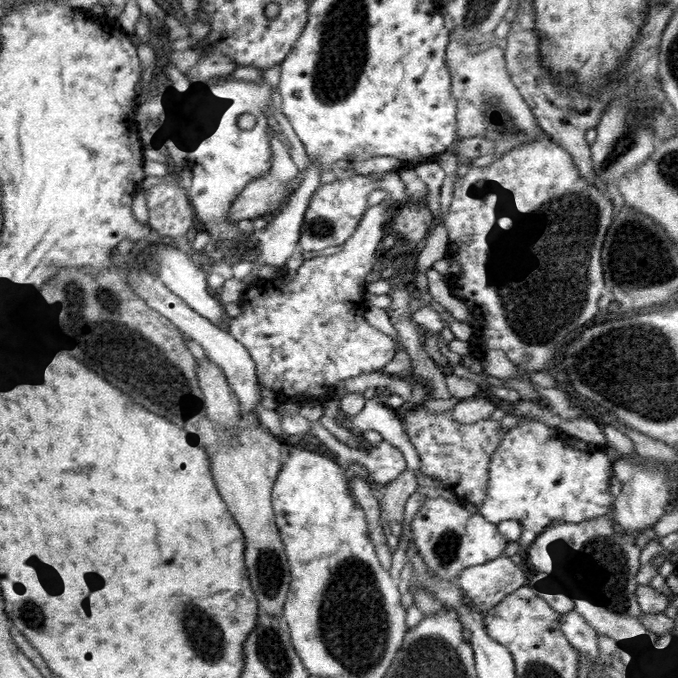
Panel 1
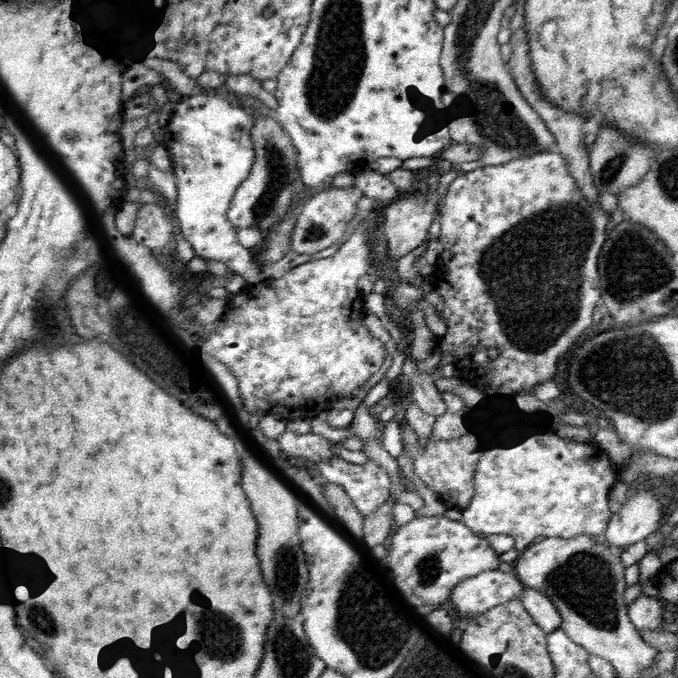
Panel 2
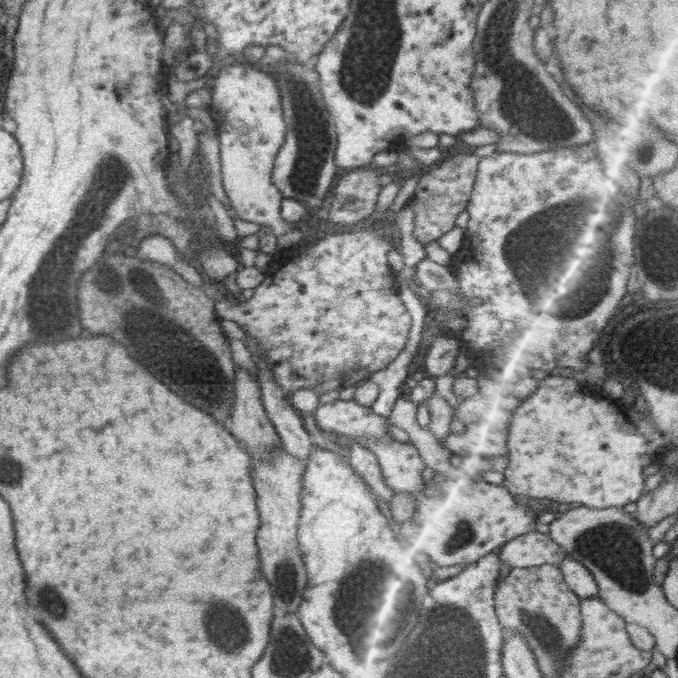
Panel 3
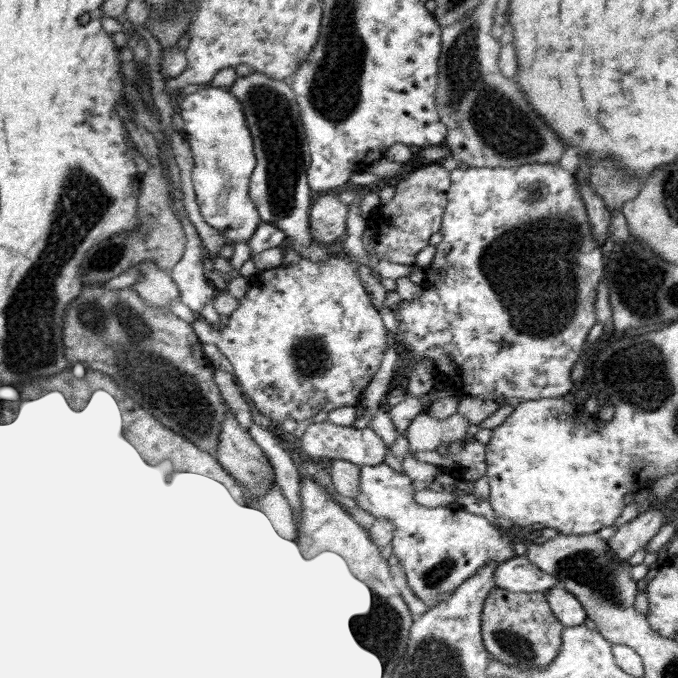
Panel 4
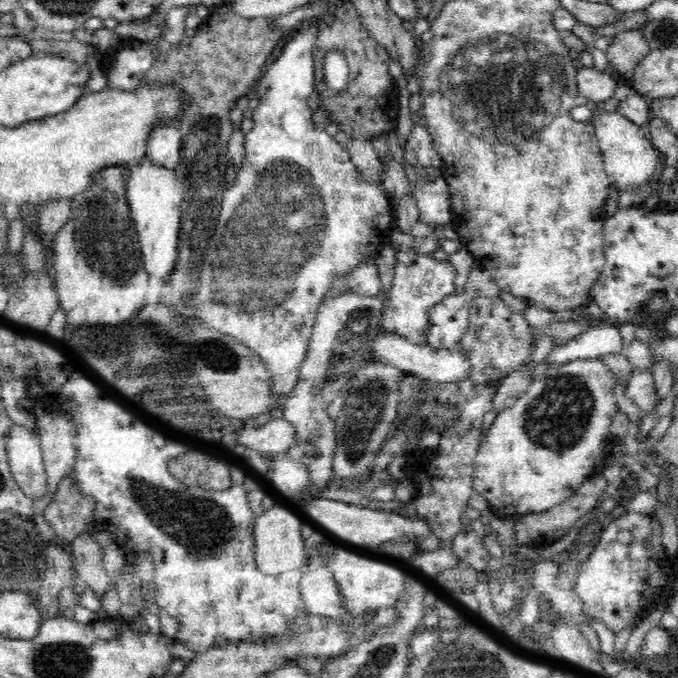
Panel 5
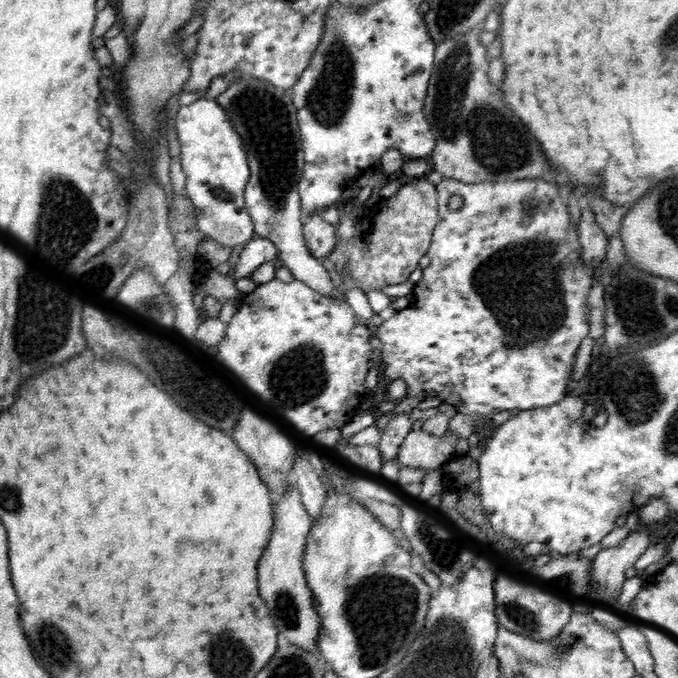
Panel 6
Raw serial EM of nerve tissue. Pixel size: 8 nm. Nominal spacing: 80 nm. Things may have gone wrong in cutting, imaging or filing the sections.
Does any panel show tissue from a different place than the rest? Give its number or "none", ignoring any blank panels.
5

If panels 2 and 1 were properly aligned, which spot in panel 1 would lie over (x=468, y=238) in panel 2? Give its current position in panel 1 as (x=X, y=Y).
(x=470, y=235)

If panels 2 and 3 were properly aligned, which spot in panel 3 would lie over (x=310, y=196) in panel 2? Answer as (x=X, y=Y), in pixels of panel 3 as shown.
(x=345, y=170)

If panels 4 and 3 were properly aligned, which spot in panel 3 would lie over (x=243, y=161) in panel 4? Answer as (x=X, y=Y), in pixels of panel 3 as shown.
(x=270, y=139)

